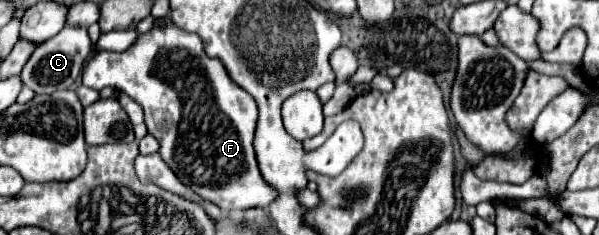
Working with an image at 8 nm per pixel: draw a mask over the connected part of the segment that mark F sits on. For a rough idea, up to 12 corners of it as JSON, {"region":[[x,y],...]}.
{"region":[[169,16],[81,84],[131,96],[225,212],[267,208],[255,100]]}

